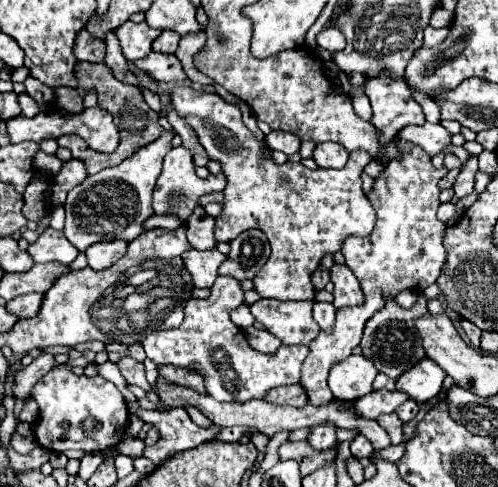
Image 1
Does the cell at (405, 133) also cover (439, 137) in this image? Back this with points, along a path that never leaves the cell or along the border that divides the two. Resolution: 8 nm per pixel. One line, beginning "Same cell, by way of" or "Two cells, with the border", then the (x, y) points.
Same cell, by way of (422, 132)

